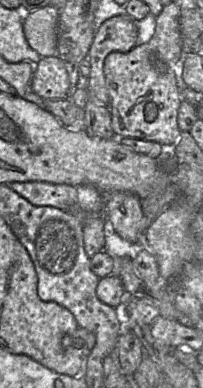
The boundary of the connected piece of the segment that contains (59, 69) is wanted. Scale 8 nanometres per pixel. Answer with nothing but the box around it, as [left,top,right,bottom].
[30,55,69,100]

